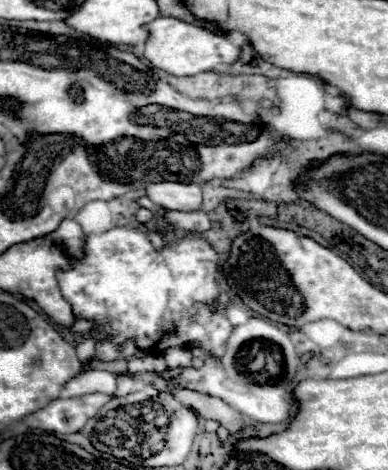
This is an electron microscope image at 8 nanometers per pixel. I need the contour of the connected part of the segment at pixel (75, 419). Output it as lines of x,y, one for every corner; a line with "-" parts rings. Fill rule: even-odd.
88,393
72,399
54,399
44,409
24,417
24,423
30,429
40,429
48,433
76,433
84,429
86,421
92,419
98,409
108,403
108,399
110,397
104,393

